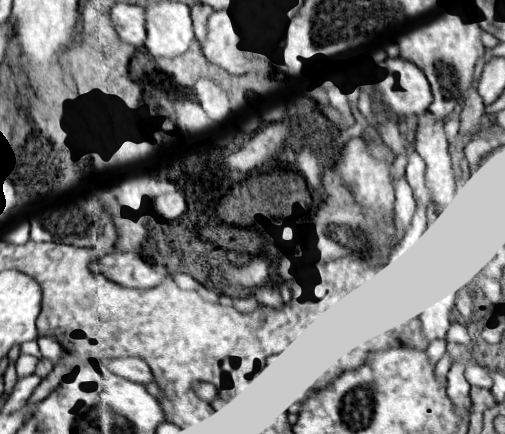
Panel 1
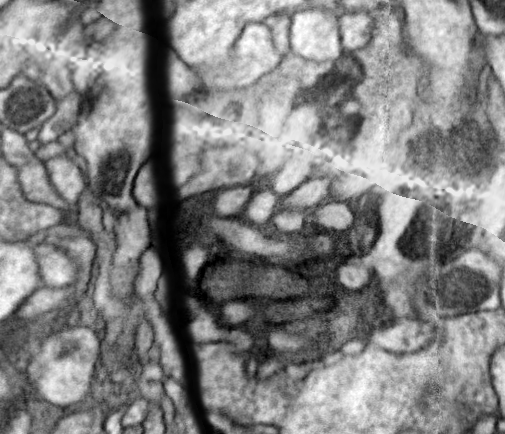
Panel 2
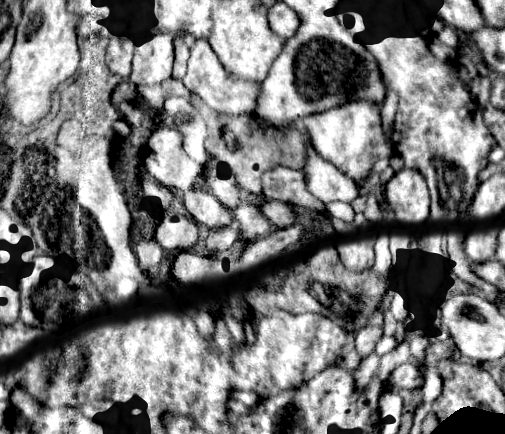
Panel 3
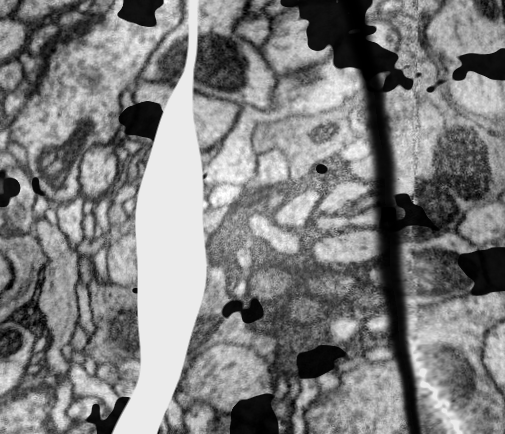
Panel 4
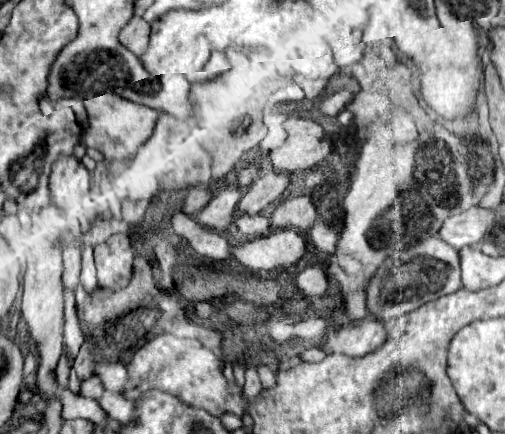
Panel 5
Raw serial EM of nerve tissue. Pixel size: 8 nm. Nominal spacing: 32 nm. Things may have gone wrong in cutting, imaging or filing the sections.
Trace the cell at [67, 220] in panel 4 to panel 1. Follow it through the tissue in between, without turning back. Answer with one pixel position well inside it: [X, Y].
[431, 144]

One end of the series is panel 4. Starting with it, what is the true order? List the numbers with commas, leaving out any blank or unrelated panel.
4, 5, 3, 2, 1

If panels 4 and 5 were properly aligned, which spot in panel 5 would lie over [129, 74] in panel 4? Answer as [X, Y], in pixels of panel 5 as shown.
[40, 86]

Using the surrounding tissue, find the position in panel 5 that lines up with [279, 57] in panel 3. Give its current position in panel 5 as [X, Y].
[142, 70]

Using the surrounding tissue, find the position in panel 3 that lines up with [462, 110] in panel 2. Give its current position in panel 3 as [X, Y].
[9, 129]

